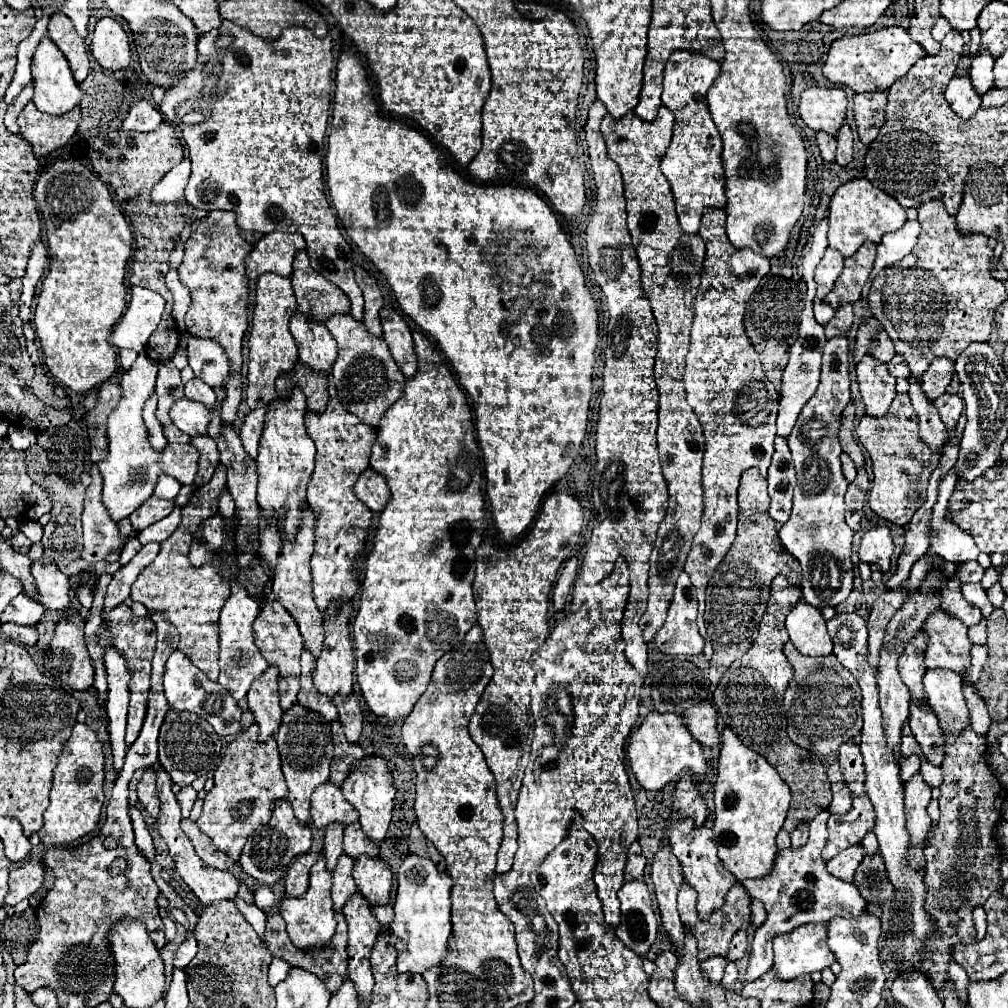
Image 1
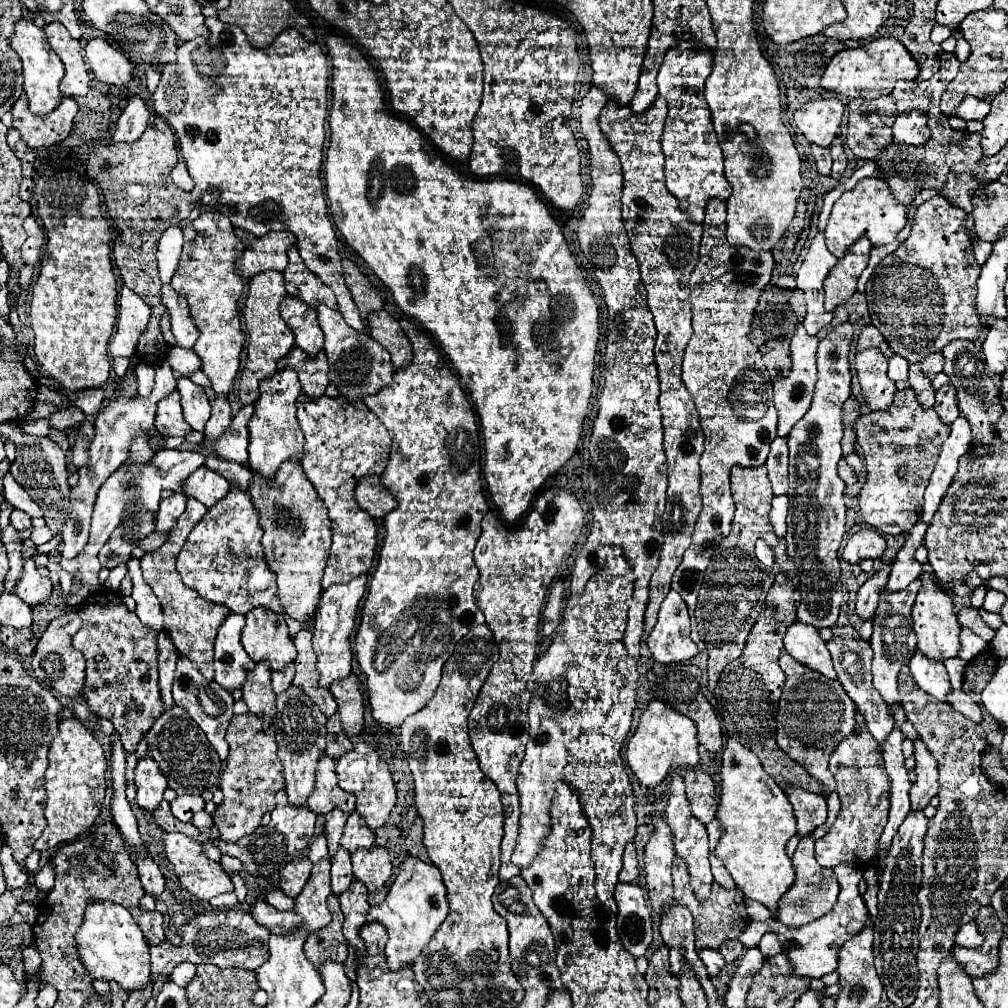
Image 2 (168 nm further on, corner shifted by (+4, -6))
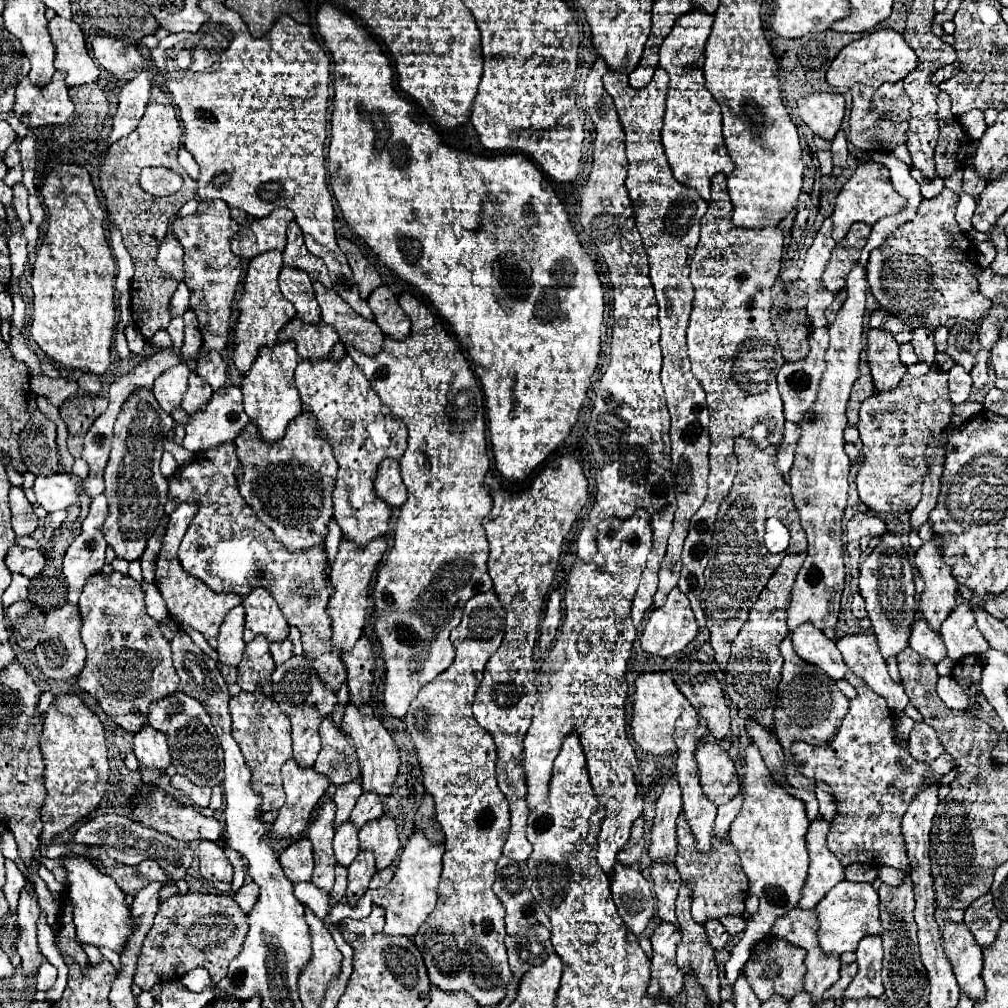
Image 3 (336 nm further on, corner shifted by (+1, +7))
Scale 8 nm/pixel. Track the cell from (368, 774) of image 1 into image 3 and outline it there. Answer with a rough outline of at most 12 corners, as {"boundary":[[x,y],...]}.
{"boundary":[[347,703],[365,791],[387,797],[399,749],[371,705]]}

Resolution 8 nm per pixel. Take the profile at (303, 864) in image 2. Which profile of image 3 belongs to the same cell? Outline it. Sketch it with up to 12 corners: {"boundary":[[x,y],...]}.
{"boundary":[[307,837],[293,841],[279,863],[289,881],[311,881],[313,849]]}

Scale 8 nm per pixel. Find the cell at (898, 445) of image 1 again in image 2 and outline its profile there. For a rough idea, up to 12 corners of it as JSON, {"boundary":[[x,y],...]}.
{"boundary":[[910,388],[856,420],[862,518],[906,534],[950,426]]}

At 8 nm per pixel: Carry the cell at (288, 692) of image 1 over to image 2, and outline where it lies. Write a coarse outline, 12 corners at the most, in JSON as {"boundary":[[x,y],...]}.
{"boundary":[[294,666],[272,672],[272,688],[282,694],[294,680]]}

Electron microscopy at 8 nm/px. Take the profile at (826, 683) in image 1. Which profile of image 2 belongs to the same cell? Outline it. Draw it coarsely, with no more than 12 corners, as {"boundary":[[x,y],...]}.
{"boundary":[[786,652],[776,742],[834,792],[828,758],[854,730],[838,680]]}

